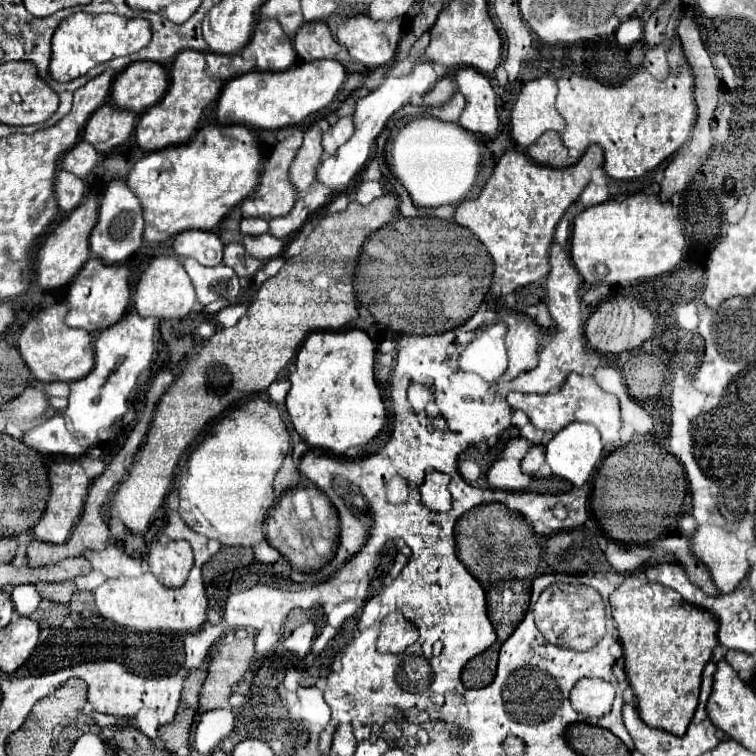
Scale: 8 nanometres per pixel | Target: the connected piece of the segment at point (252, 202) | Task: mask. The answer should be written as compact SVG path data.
M294 130L292 136L288 136L286 140L278 142L262 170L262 176L260 176L260 184L258 188L240 204L242 208L242 216L244 218L262 218L262 220L272 220L272 218L278 218L278 216L284 216L288 210L294 208L294 202L298 200L298 194L290 182L290 162L294 162L296 158L296 152L298 148L302 146L302 140L304 140L304 132L302 130Z

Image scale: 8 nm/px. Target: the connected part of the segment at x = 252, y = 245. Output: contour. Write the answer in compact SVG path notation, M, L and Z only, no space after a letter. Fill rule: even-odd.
M262 234L262 236L244 236L242 244L246 246L248 254L254 258L260 258L262 262L268 262L284 252L284 242L272 234Z

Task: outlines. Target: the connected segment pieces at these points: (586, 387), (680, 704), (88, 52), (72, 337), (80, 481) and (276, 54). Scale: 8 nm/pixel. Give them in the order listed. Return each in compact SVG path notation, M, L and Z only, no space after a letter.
M570 374L562 388L558 392L548 392L548 394L522 394L522 392L510 392L508 394L508 404L514 410L522 410L528 414L532 424L538 430L546 432L560 432L564 426L570 422L586 422L598 428L602 434L602 442L606 446L620 446L620 400L614 394L604 392L592 376L580 376L580 374Z
M634 574L628 576L622 582L622 586L610 594L610 608L624 650L626 676L636 696L636 710L640 720L650 728L658 728L674 736L682 736L698 706L702 670L712 656L712 648L718 644L716 618L698 606L690 606L678 592L660 586L656 582L648 582Z
M76 12L76 14L68 16L66 20L62 20L62 24L58 26L58 30L52 38L50 74L60 82L74 80L78 76L84 76L96 64L142 50L144 46L148 46L150 38L152 38L152 30L150 30L150 22L146 22L146 18L126 18L120 14L92 16L92 14Z
M54 304L46 310L42 310L36 318L32 318L18 338L18 348L28 364L32 376L40 382L74 382L84 378L92 366L94 366L94 348L92 348L92 336L86 330L70 328L66 326L64 318L68 314L66 304Z
M82 456L82 458L70 458L66 462L58 462L58 464L52 464L50 472L48 472L48 478L50 478L50 488L52 488L52 494L50 494L50 500L48 500L48 506L44 510L44 516L42 520L34 526L34 534L38 540L42 542L48 542L48 544L62 544L68 540L74 524L78 522L80 514L82 514L82 508L84 508L84 498L88 494L88 488L92 484L92 480L102 474L104 470L104 462L102 460L94 460L90 456Z
M260 20L252 40L242 50L244 58L254 58L258 70L280 72L288 70L296 62L296 50L290 36L274 20Z

